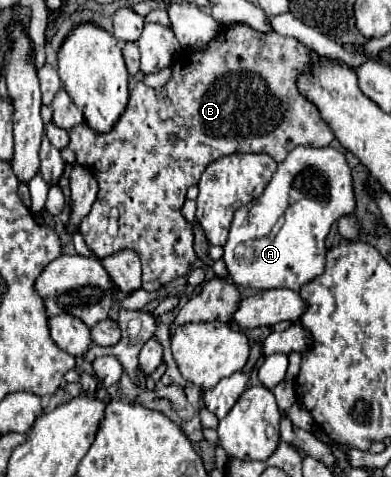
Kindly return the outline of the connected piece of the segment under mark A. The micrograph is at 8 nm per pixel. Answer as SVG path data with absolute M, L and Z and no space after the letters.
M333 146L293 148L275 170L265 192L259 198L235 210L231 230L227 236L225 256L223 256L223 262L227 264L227 270L229 270L229 278L243 288L253 288L253 290L289 288L289 290L299 292L307 282L323 274L325 254L327 254L325 238L329 234L329 228L341 216L347 216L353 210L355 210L353 174L351 174L345 154Z

